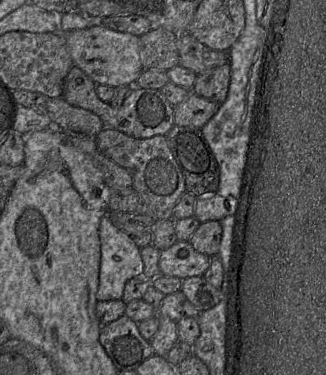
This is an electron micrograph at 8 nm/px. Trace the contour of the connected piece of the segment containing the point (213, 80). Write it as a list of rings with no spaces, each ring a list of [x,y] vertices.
[[[228,62],[199,74],[191,92],[205,99],[222,104],[228,94],[230,76],[231,66]]]

